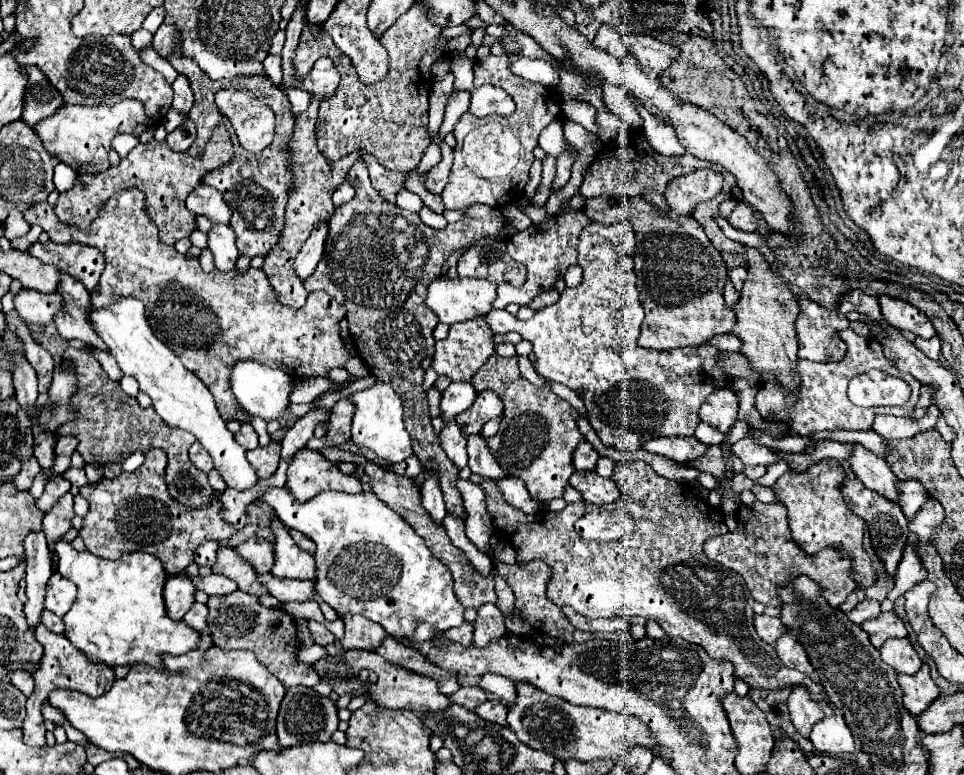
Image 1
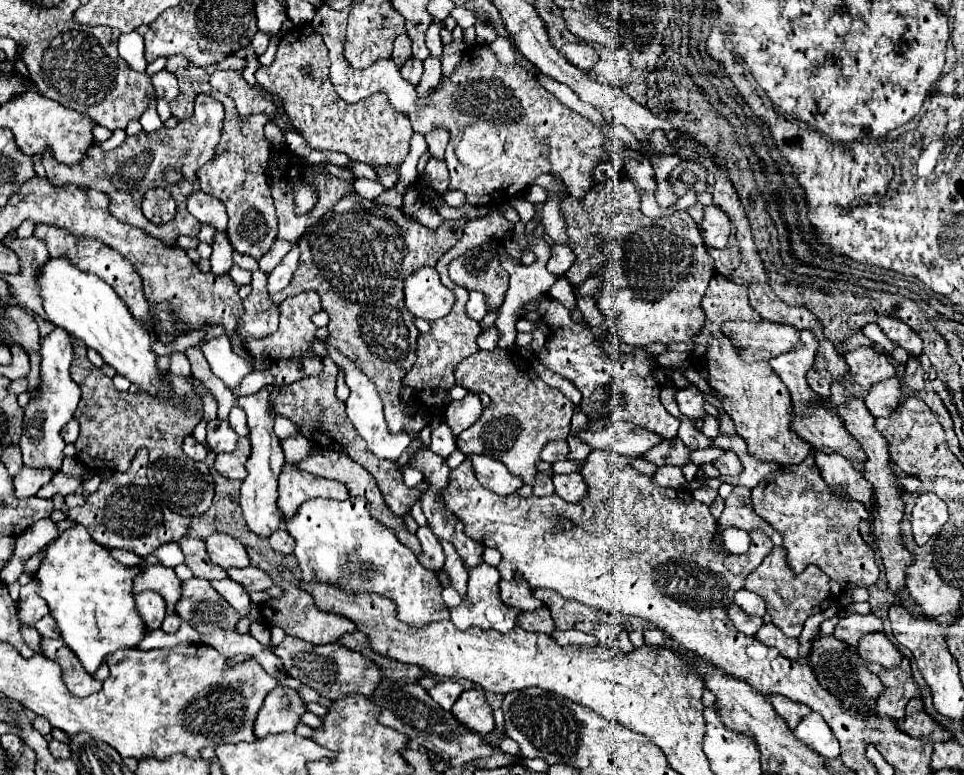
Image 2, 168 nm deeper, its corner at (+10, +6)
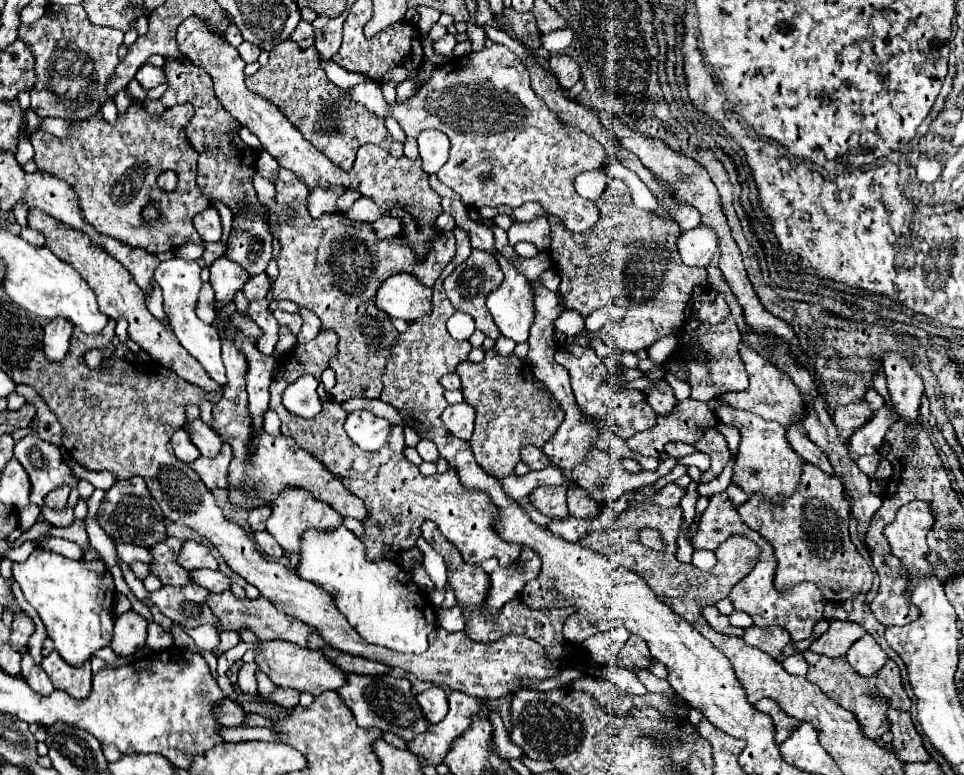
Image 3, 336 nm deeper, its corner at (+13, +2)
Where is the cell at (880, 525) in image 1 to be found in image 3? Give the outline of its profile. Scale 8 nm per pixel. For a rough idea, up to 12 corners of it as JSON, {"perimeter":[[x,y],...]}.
{"perimeter":[[803,427],[787,429],[789,445],[803,461],[833,475],[831,463]]}

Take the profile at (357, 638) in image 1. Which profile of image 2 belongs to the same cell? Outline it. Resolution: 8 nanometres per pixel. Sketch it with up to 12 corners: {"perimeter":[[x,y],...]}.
{"perimeter":[[292,585],[262,615],[312,645],[356,631],[354,621],[318,609]]}

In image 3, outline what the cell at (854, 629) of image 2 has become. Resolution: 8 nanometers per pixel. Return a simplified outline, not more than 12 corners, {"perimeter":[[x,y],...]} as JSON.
{"perimeter":[[829,621],[829,629],[809,651],[845,657],[863,637],[863,627],[851,621]]}

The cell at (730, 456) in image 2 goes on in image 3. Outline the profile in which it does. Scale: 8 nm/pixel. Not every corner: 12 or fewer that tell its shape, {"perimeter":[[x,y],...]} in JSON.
{"perimeter":[[705,429],[703,439],[693,447],[711,457],[711,467],[701,473],[709,483],[721,475],[731,461],[725,437],[713,429]]}

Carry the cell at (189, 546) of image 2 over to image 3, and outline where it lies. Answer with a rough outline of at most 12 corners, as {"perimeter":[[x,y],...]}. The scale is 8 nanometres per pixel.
{"perimeter":[[175,537],[151,545],[151,575],[163,585],[189,585],[189,573],[175,557]]}

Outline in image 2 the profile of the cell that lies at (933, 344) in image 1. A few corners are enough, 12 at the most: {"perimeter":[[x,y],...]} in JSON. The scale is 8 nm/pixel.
{"perimeter":[[910,355],[902,387],[906,395],[924,389],[920,357]]}

